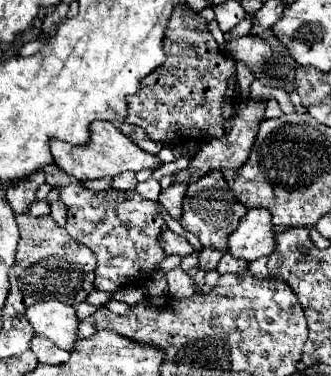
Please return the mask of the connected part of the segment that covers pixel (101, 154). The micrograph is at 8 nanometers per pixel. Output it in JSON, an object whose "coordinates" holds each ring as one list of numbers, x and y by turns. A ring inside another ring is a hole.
{"coordinates":[[91,122,89,140,85,144,75,146,75,144,51,138,49,148,53,154,53,164,59,166,69,176,75,176,79,180,95,180,95,178,103,178,103,176,117,176,117,174,127,172,127,170,131,170,131,172,139,172,143,168,155,170,161,162,157,156,147,154,139,146,135,146,111,122]]}

